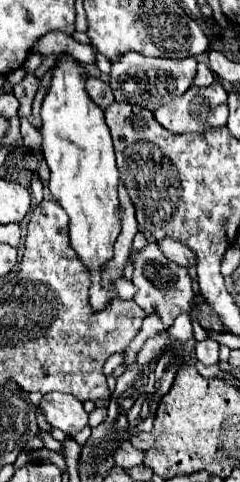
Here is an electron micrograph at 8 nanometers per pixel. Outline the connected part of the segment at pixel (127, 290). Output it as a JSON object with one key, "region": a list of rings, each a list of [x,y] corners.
{"region":[[[63,56],[61,64],[53,68],[51,88],[41,106],[41,150],[51,170],[49,192],[69,216],[69,244],[91,274],[89,304],[93,312],[101,312],[111,304],[113,298],[133,300],[137,288],[125,276],[113,280],[109,288],[101,286],[101,268],[105,268],[113,258],[113,244],[121,232],[117,198],[119,172],[103,110],[89,102],[89,94],[85,94],[83,84],[85,78],[87,74],[83,72],[83,66],[79,66],[71,56]]]}

